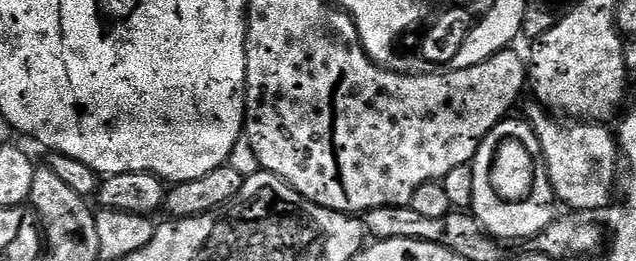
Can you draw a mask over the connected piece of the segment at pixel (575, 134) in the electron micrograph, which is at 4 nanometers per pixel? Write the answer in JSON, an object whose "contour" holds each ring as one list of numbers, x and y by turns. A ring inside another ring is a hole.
{"contour":[[536,101,530,104,523,115,539,137,541,158,545,160,556,202,566,203,569,206,566,208,577,213,604,212,614,202,615,184,619,179,616,134,600,122,570,121,550,113]]}

